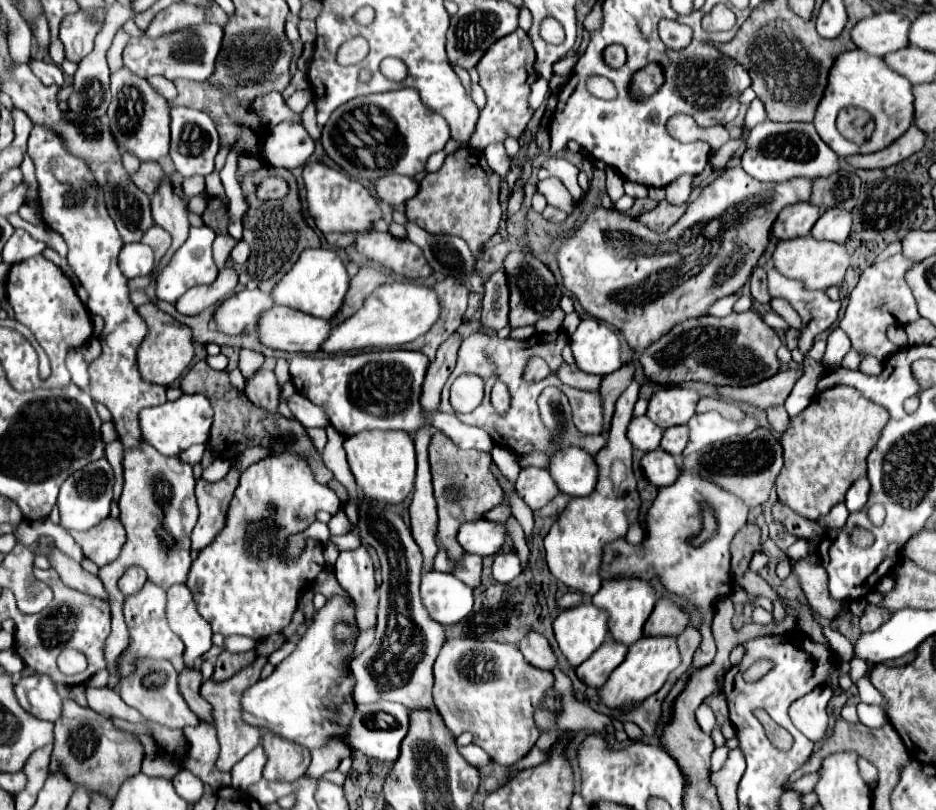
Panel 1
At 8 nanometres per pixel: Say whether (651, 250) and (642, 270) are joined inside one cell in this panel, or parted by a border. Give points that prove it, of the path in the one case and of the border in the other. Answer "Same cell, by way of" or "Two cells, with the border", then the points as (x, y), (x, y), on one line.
Same cell, by way of (637, 256)

